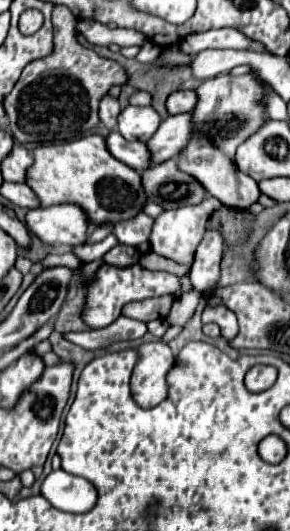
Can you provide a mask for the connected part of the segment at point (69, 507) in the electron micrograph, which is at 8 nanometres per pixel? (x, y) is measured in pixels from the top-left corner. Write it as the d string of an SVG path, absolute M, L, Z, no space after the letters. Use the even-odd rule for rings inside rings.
M62 469L52 471L44 479L40 487L40 495L46 497L52 503L52 507L68 513L90 511L96 501L96 489L92 487L92 483L88 483L86 479L68 475Z

